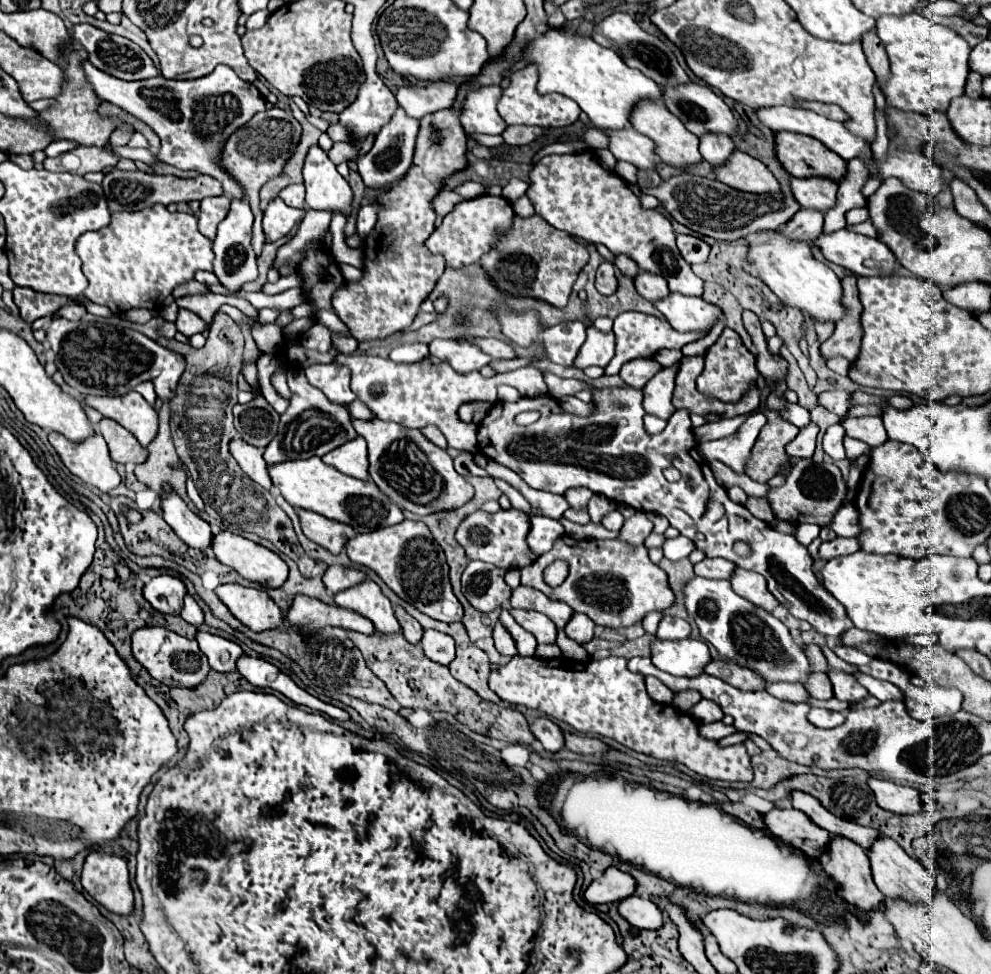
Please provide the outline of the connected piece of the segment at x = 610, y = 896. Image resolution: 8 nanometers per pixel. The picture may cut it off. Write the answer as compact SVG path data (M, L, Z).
M609 867L599 879L595 879L587 887L585 899L589 903L617 903L631 897L635 889L637 881L629 873L623 873L617 867Z

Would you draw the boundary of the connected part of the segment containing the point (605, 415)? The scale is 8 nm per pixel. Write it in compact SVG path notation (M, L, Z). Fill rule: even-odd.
M609 387L609 389L595 389L593 391L593 405L595 411L587 417L579 417L579 415L571 415L567 411L561 409L559 401L551 395L539 395L539 397L521 397L515 403L505 403L505 401L497 401L489 413L485 415L485 419L479 423L477 427L477 447L479 453L485 455L487 459L515 471L531 489L541 489L541 491L549 491L555 495L563 495L567 489L571 487L587 487L597 495L607 497L613 503L623 503L629 505L637 511L651 511L657 515L667 517L667 521L685 537L689 537L707 557L721 557L727 559L731 563L735 563L737 567L743 569L751 569L761 573L767 579L767 589L773 593L773 597L787 607L787 611L801 619L811 623L821 635L825 637L841 637L847 629L853 627L853 623L849 621L845 609L841 607L841 603L817 581L815 573L813 573L813 559L807 553L807 547L799 545L795 541L793 535L785 535L775 531L773 527L769 527L767 523L759 521L757 517L753 517L743 505L733 503L725 489L717 485L717 481L713 479L713 475L709 475L709 469L705 467L705 471L701 469L703 463L695 461L691 457L691 449L695 449L695 437L693 437L693 427L691 427L691 419L689 419L689 411L679 409L669 417L669 423L665 427L665 431L657 433L657 435L649 435L643 429L643 389L633 389L633 387ZM521 411L539 411L541 417L537 423L529 425L529 427L521 427L515 423L515 417ZM667 467L675 467L681 471L681 479L679 481L667 481L663 477L663 471ZM697 475L697 491L693 489L693 485L689 483L689 479L695 479ZM707 493L711 493L711 499L719 501L725 507L725 515L719 521L707 521L703 519L709 499ZM737 541L745 541L751 549L751 553L747 557L737 555L733 551L733 545Z

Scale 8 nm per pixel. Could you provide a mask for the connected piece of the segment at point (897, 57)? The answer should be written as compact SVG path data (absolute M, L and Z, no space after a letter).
M907 13L907 15L899 15L899 17L883 15L881 19L877 19L875 29L887 49L889 63L891 63L891 75L883 85L887 107L893 107L899 111L915 111L915 113L945 113L951 99L963 95L965 81L969 75L971 47L961 35L957 35L949 27L933 23L931 19L923 17L921 13Z

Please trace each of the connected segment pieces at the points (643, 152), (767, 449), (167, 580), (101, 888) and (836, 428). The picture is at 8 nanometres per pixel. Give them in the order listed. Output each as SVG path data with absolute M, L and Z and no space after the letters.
M605 129L605 135L609 135L609 151L615 155L615 159L623 159L633 163L639 169L649 169L657 165L655 157L655 143L641 135L637 129Z
M765 411L767 425L761 429L749 461L745 465L745 473L759 483L767 483L777 471L789 461L785 453L785 445L797 435L797 427L781 419L773 411Z
M173 575L153 577L143 587L143 595L151 603L151 607L161 613L171 613L171 615L181 613L185 593L187 593L187 589L185 589L183 581Z
M89 851L81 873L83 889L105 909L127 915L133 911L133 891L127 863L103 851Z
M839 423L833 425L833 427L829 427L827 433L825 433L825 437L823 437L823 449L825 449L825 453L827 453L833 461L845 459L843 439L845 439L845 429L843 429Z

